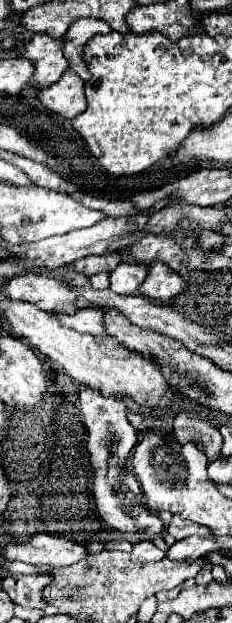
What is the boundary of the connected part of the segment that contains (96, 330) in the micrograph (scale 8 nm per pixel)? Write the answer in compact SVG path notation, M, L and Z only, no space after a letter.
M86 307L86 309L78 309L74 315L68 315L68 313L56 313L56 319L60 319L60 323L64 327L70 327L70 329L76 329L80 333L90 333L94 335L96 339L104 339L108 337L106 335L106 329L104 329L104 323L102 323L102 311L98 311L96 307Z

